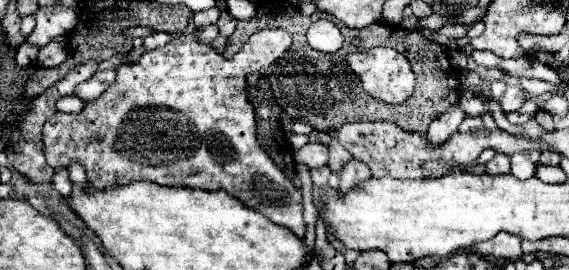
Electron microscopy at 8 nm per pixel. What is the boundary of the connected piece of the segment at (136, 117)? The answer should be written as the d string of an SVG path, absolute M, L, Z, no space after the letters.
M214 24L198 28L194 34L176 34L166 46L144 52L138 64L116 68L116 80L112 86L108 86L100 98L88 102L80 114L56 112L44 124L46 162L54 170L68 168L72 162L82 164L88 182L96 190L136 180L202 190L222 188L248 208L290 228L296 236L304 236L302 192L294 188L286 174L260 148L256 140L254 108L246 96L246 74L272 66L290 48L290 34L286 30L258 30L230 60L210 48L208 42L216 36L218 28Z

